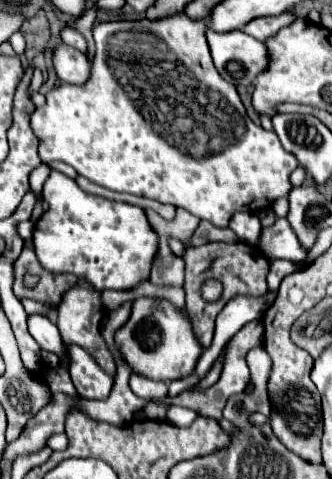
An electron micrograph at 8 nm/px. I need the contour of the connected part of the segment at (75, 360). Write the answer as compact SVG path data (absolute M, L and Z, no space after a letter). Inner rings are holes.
M76 345L72 347L70 357L70 377L78 395L84 399L106 399L112 391L112 377L106 375L96 361Z

